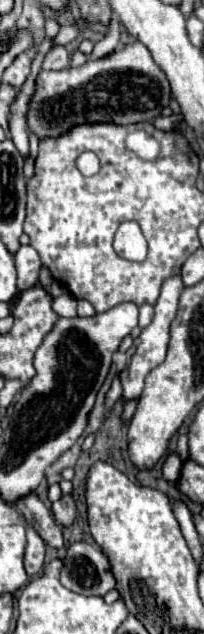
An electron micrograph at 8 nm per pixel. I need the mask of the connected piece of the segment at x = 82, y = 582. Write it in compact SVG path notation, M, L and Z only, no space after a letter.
M74 542L68 548L60 580L62 586L84 596L104 596L116 586L104 552L86 542Z

